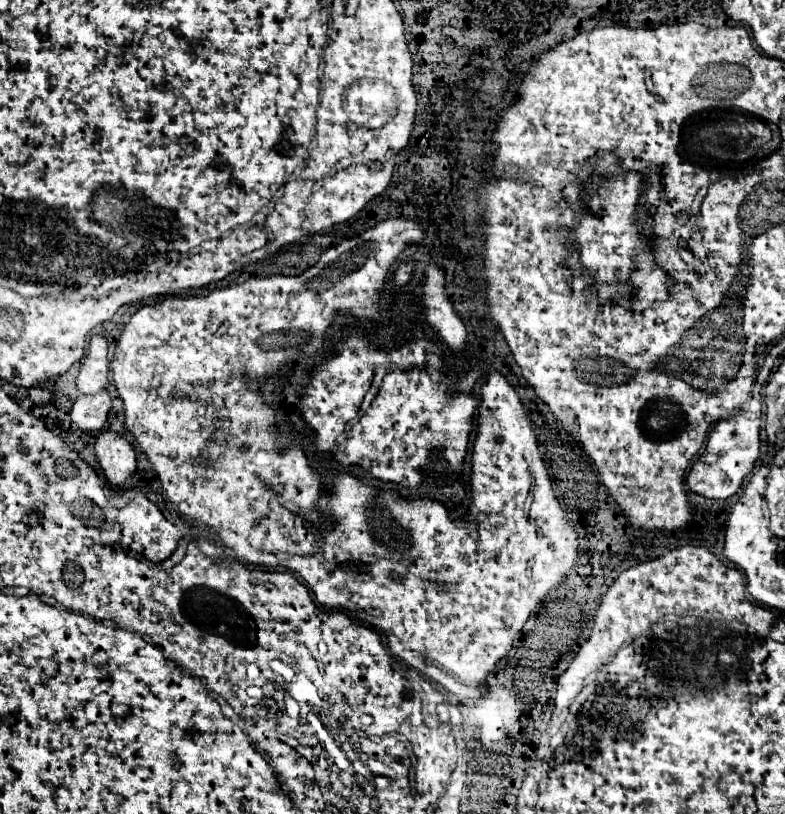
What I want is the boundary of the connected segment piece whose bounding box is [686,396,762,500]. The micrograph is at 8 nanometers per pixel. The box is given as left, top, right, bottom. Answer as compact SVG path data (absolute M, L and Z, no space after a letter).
M758 396L752 398L754 406L742 410L744 414L734 414L732 418L726 418L724 422L718 422L716 428L710 434L710 440L706 444L706 456L712 456L712 462L706 460L706 456L702 456L690 470L686 482L690 486L692 492L702 494L706 498L716 498L716 500L726 500L730 496L734 496L744 478L754 470L756 462L760 460L760 402Z

